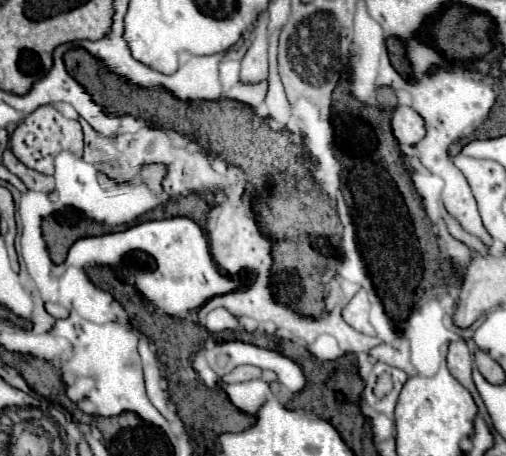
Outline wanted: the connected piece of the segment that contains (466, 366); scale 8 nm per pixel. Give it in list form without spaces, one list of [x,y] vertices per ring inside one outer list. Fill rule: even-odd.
[[[464,339],[450,343],[450,347],[448,347],[448,369],[472,393],[474,401],[482,403],[482,399],[474,387],[472,375],[470,375],[472,373],[472,355],[470,355],[470,349],[468,349]]]

